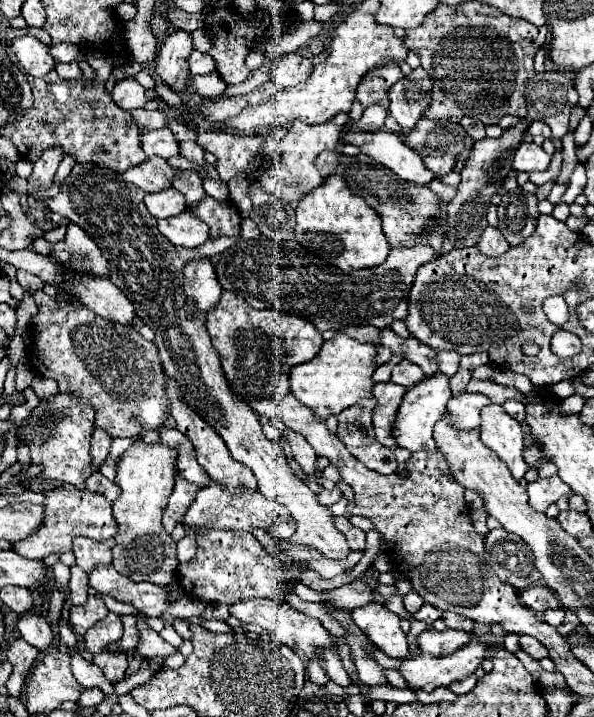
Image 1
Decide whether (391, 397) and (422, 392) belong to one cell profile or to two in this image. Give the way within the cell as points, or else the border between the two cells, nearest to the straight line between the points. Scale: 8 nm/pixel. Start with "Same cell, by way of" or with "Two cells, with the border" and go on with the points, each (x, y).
Two cells, with the border (397, 449), (395, 439), (391, 437), (391, 427), (403, 397), (407, 392), (407, 388)

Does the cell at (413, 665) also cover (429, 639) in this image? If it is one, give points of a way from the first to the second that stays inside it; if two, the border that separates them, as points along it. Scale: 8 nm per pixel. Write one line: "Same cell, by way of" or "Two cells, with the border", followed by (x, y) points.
Two cells, with the border (421, 653), (432, 655), (432, 658), (446, 657), (458, 651), (461, 647), (467, 646), (467, 643), (472, 642), (474, 639)

